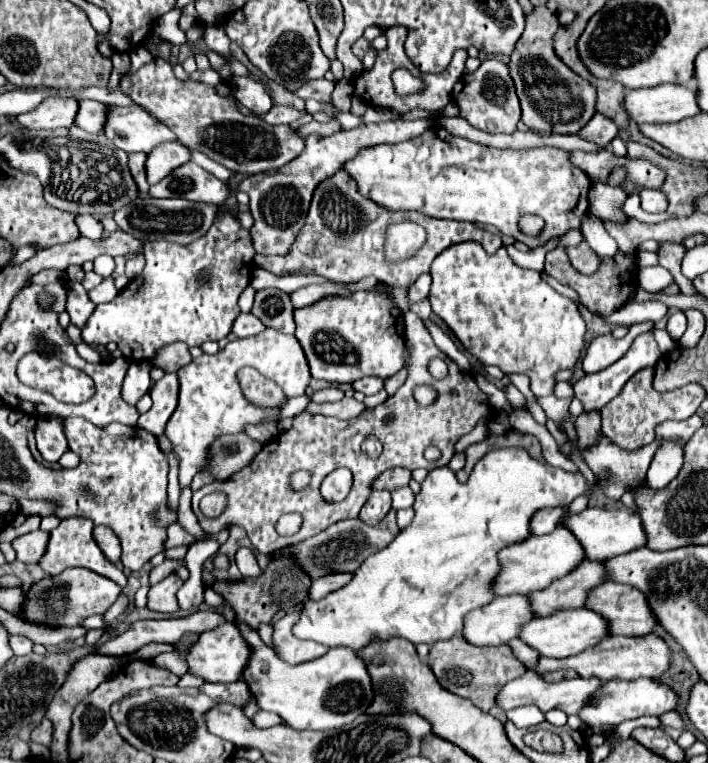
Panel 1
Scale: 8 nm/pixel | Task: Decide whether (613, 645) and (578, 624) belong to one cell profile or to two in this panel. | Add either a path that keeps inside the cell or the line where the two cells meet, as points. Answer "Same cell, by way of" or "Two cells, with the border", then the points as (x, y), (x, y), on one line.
Two cells, with the border (540, 657), (567, 659), (569, 656), (579, 655), (587, 648), (595, 647), (595, 644), (599, 644), (608, 635)

